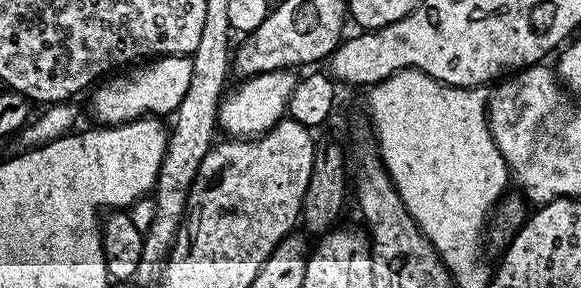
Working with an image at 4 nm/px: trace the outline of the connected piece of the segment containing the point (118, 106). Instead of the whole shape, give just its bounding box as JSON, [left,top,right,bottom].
[89,56,193,126]

